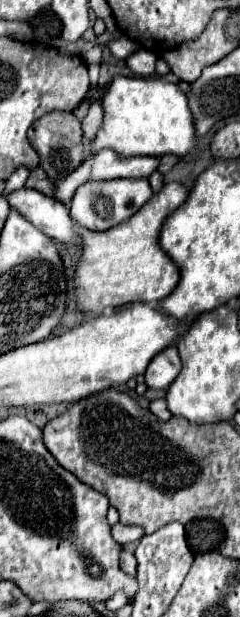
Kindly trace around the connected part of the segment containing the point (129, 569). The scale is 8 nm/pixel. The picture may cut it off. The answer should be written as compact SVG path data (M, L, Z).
M122 551L122 555L120 555L120 569L124 571L124 573L128 573L128 575L136 575L136 557L134 557L134 553L130 553L130 551Z

